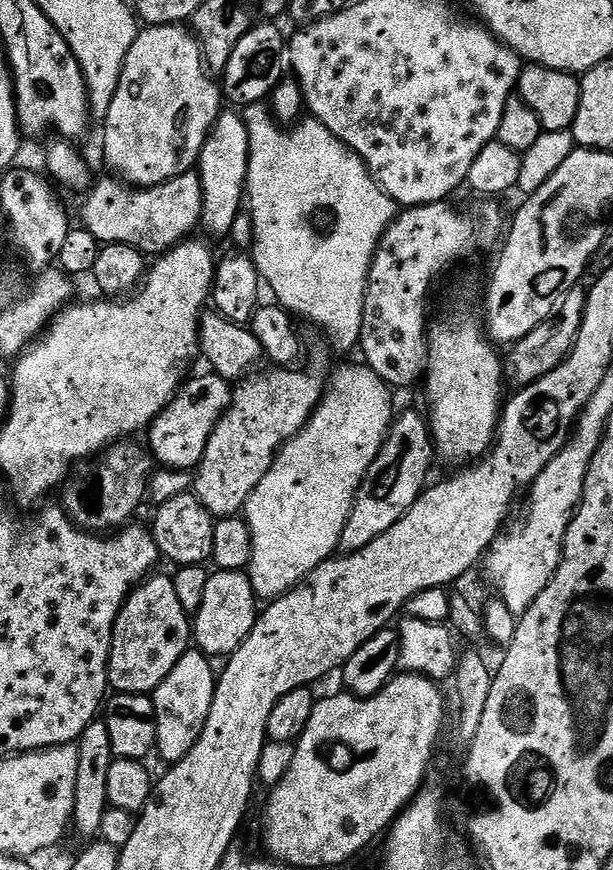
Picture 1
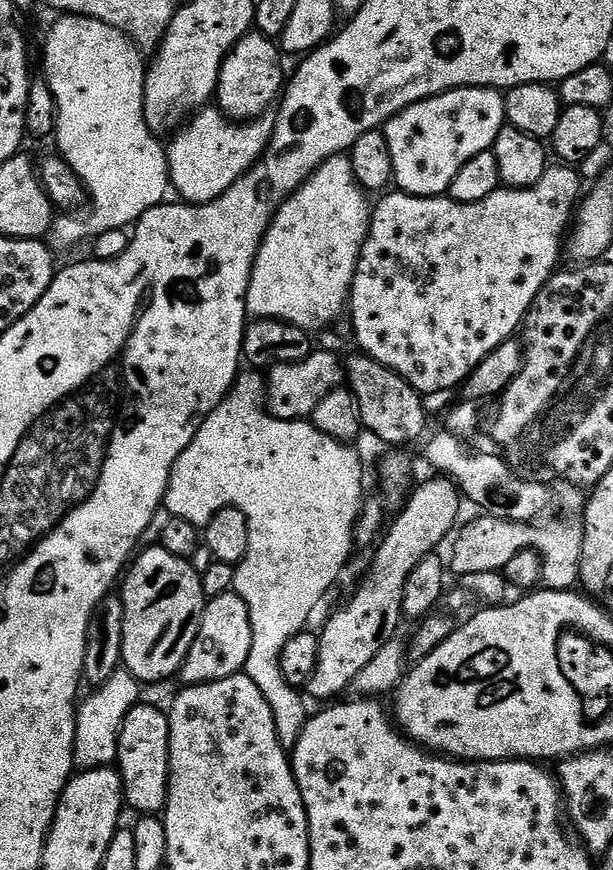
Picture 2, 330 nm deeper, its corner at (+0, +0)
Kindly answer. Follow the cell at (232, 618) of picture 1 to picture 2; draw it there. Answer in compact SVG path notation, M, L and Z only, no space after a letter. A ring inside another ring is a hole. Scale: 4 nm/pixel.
M235 591L211 597L205 603L196 637L192 639L188 657L178 673L179 679L184 679L185 685L209 684L236 673L243 673L252 639L246 602L242 602L242 598Z

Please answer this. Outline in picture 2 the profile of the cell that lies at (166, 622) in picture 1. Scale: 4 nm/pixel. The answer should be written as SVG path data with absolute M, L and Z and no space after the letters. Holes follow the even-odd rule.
M159 546L142 552L131 561L122 580L124 621L120 659L124 669L135 680L148 686L160 684L179 673L188 657L192 639L196 637L206 597L202 590L201 575L191 569L189 561Z

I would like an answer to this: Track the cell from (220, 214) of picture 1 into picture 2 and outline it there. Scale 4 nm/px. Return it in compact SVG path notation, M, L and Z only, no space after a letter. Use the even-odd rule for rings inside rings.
M255 30L249 31L247 36L242 37L229 50L224 57L214 97L220 111L229 120L233 122L255 120L265 115L277 103L286 83L286 72L284 76L283 70L280 69L280 56L282 57L282 52L277 41Z

